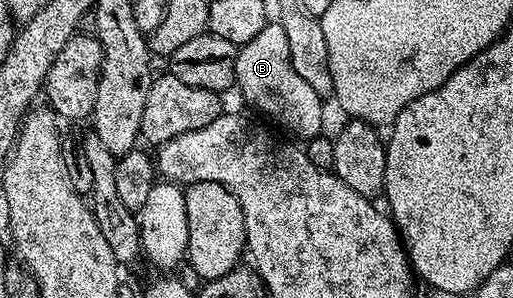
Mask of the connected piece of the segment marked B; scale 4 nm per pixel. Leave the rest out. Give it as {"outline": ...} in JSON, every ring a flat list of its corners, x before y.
{"outline":[[269,21,253,37,252,41,242,44,235,59,236,86,241,89,247,107,259,111,285,130,301,138,301,141,314,139,322,134,323,97,297,74,289,60,289,43,284,27,277,21]]}

